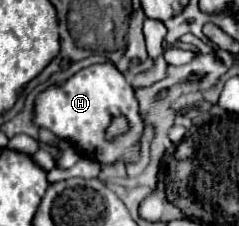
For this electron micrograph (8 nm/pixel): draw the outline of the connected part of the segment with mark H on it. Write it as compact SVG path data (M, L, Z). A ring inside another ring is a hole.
M99 63L91 65L83 71L79 71L75 77L71 77L65 87L51 87L49 91L41 93L37 97L37 107L35 107L35 123L39 127L51 129L57 137L65 137L75 143L77 151L81 155L93 157L99 163L115 163L117 159L137 159L137 147L135 143L139 141L143 133L143 123L139 119L139 105L135 99L135 93L127 79L115 69L111 63ZM125 115L129 119L129 131L121 133L117 141L107 139L107 127L111 119Z

